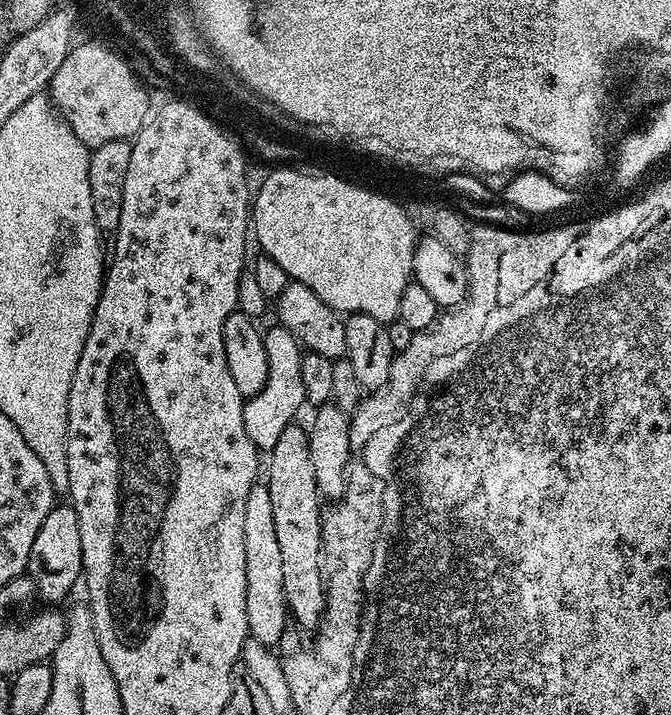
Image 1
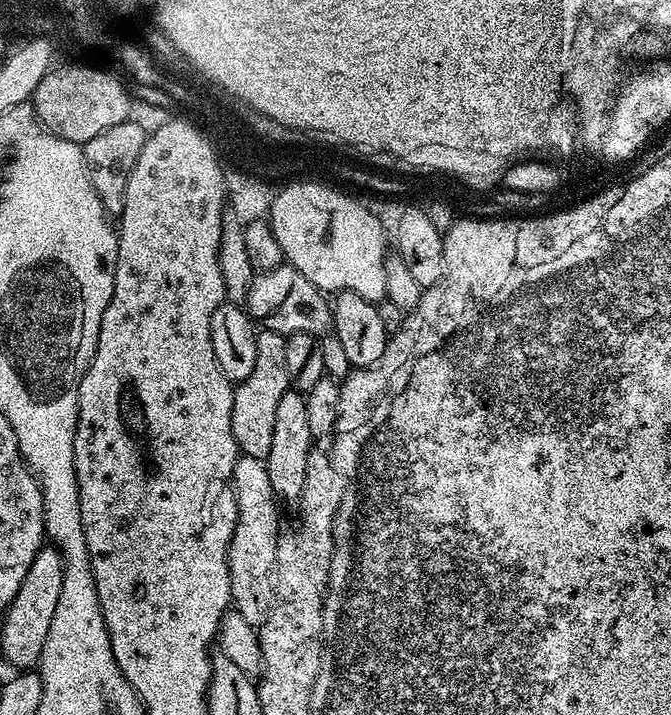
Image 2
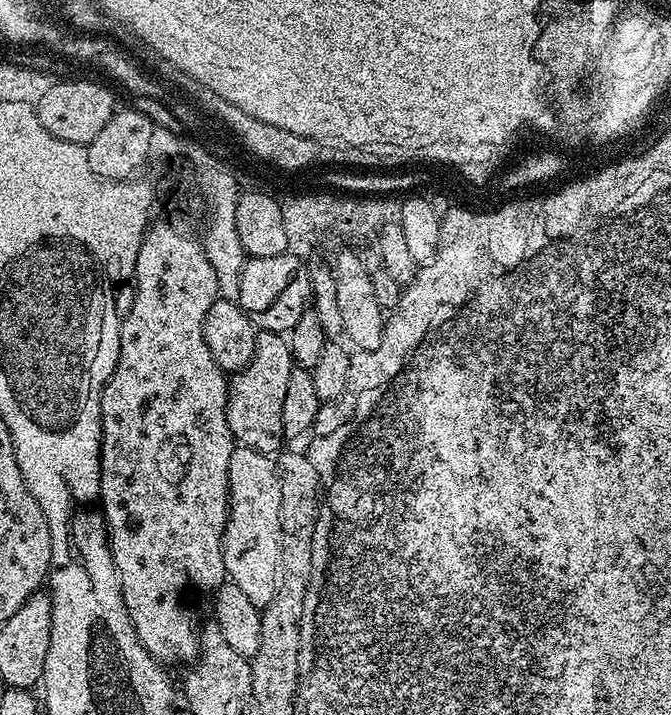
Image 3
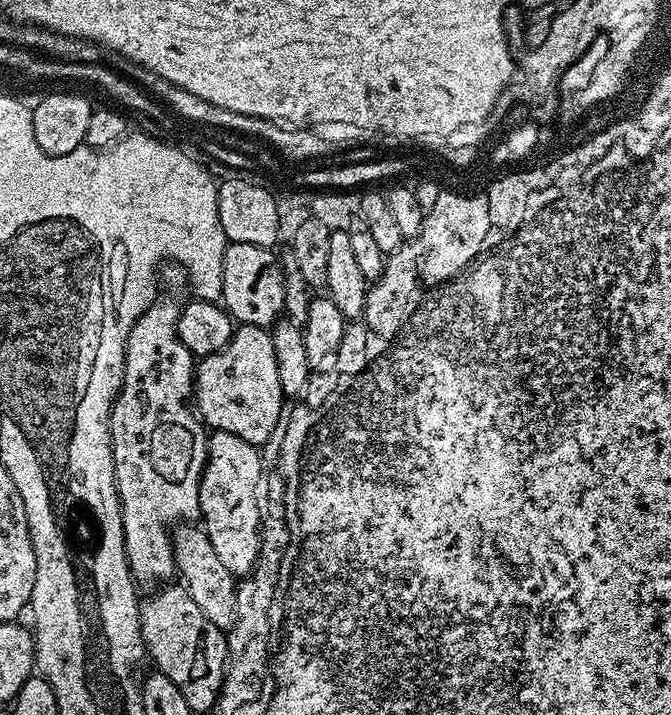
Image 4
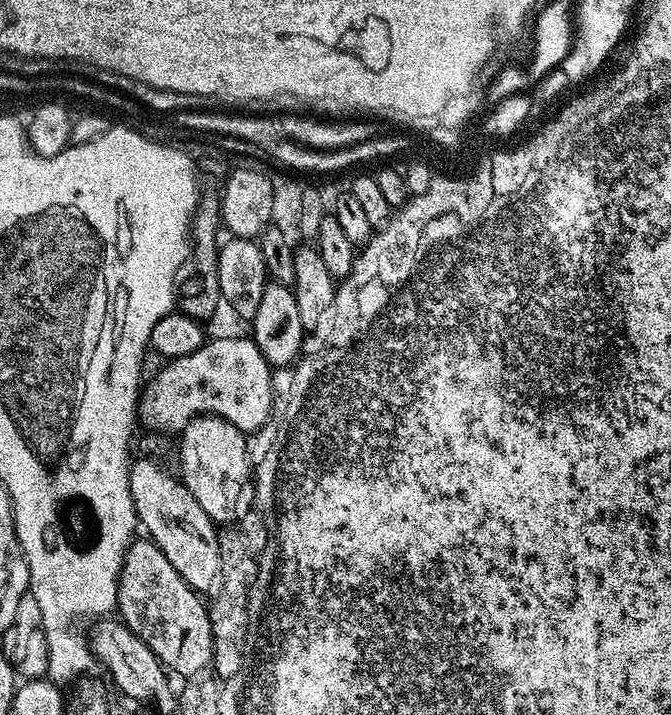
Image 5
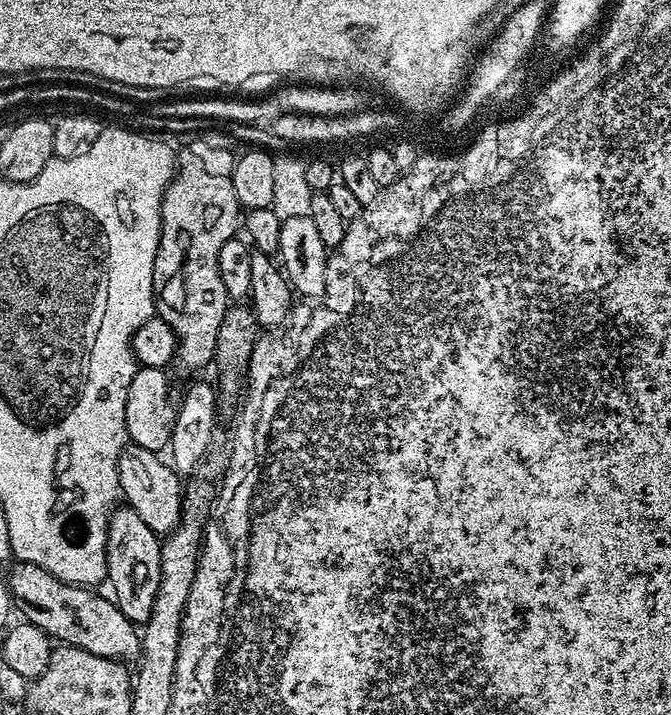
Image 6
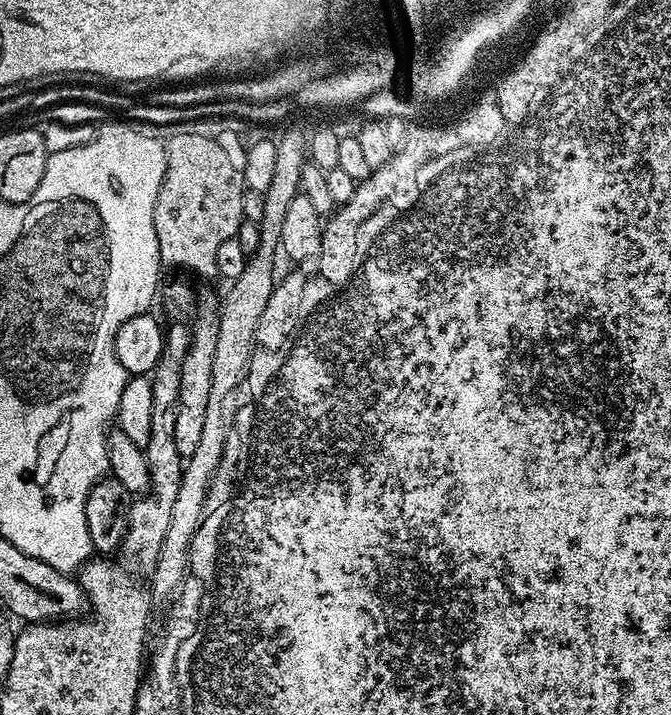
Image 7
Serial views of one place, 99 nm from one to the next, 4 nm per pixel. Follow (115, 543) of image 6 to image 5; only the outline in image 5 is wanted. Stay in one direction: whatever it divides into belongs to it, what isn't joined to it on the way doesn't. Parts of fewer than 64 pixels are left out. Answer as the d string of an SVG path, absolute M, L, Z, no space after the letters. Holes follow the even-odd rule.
M133 539L120 567L120 581L116 595L118 616L131 632L138 634L142 642L150 646L150 650L154 650L154 654L169 673L177 672L180 676L196 676L212 663L212 623L208 617L205 601L203 604L200 600L203 600L201 593L194 591L184 581L182 574L178 574L178 570L174 570L174 566L166 562L166 554L158 550L153 540Z

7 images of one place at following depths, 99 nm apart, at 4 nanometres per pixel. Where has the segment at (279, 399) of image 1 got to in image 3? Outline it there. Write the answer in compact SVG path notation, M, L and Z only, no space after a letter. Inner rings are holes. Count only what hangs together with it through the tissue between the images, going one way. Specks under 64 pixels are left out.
M257 331L254 336L254 355L246 364L248 376L234 382L232 380L228 388L228 430L243 447L267 453L268 447L278 437L278 397L282 392L282 381L290 368L290 356L285 348L286 340L281 333Z

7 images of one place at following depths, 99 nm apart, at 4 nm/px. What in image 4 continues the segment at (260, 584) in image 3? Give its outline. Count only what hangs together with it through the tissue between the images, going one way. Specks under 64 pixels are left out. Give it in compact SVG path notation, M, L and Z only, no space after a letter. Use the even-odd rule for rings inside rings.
M213 431L208 437L208 460L204 464L204 473L200 479L200 520L210 538L210 546L214 546L214 554L218 554L218 562L226 566L233 576L244 578L255 569L261 559L260 553L260 508L256 505L256 491L260 488L260 475L264 468L260 465L257 445L247 444L229 432Z

